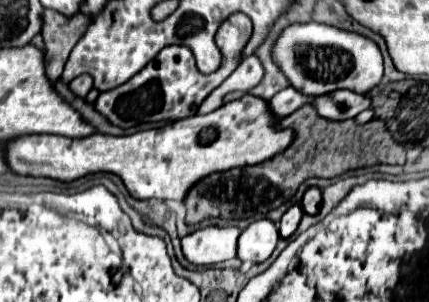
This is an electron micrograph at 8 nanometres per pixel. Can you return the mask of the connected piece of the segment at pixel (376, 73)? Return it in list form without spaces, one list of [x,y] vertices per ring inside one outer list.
[[[315,21],[291,25],[281,33],[273,49],[273,57],[281,71],[287,75],[291,85],[305,95],[325,95],[335,89],[367,93],[377,87],[383,77],[383,57],[377,43],[355,31],[345,31]]]

